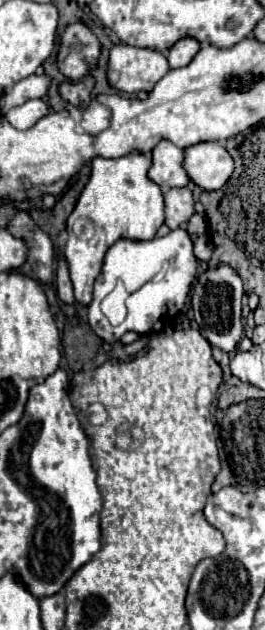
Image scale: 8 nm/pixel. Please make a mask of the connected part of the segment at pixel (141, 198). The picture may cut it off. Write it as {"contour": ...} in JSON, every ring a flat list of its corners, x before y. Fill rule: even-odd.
{"contour":[[129,153,119,159,103,159,97,157,91,163,91,177,85,185,73,213,67,219,69,239,63,249,63,257,69,265,69,275,75,287,75,299,79,305,87,307,91,303,93,281,101,271,103,257,107,249,119,239,149,241,155,237,155,231,163,225,163,193,161,189,147,177,147,169,151,167,151,159,141,153],[77,219,89,219,95,227,91,239,79,239,73,233,73,225]]}

